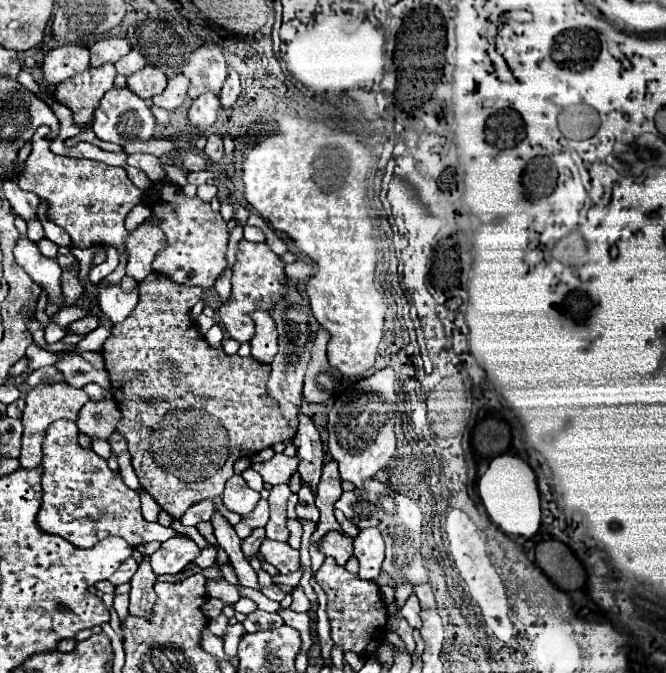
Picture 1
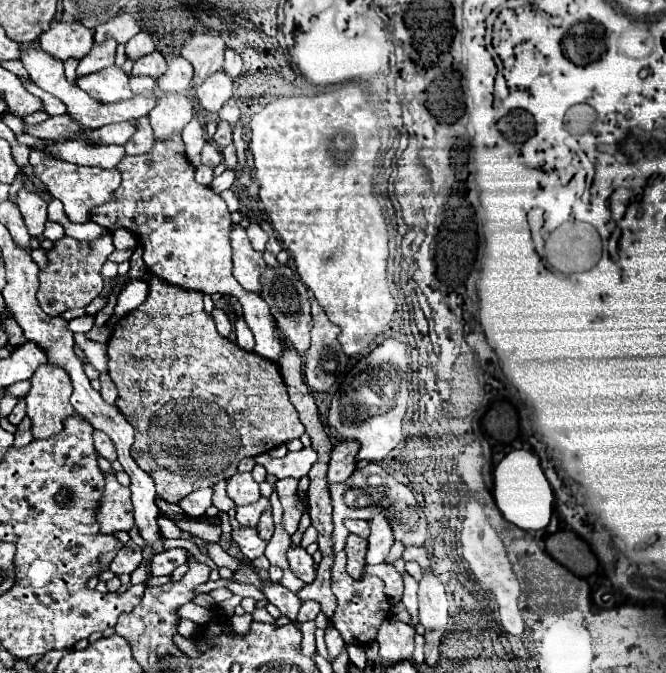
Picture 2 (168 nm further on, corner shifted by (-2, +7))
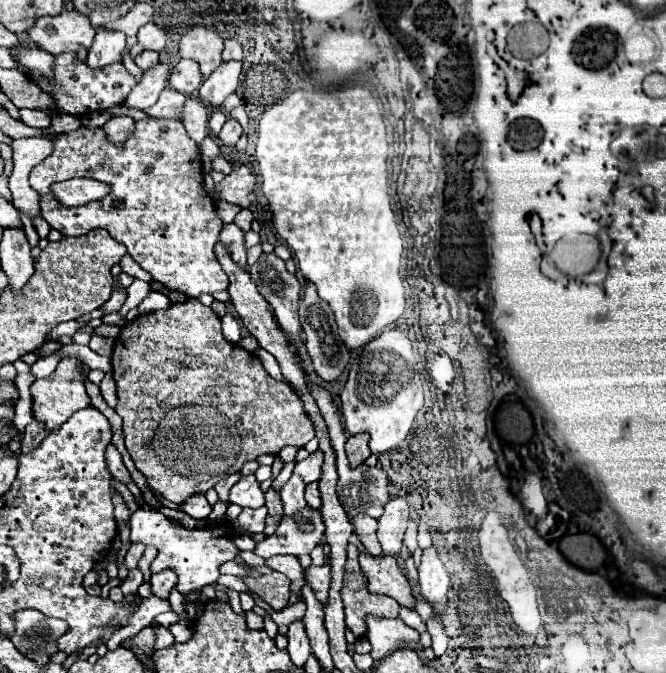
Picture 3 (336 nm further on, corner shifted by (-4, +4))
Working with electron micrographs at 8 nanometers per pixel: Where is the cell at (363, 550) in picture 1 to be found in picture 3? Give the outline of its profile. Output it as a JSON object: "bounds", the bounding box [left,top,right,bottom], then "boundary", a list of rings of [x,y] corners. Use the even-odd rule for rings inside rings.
{"bounds":[377,495,409,555],"boundary":[[[395,495],[385,505],[383,515],[379,517],[377,539],[379,539],[385,555],[397,555],[401,551],[401,541],[403,541],[403,533],[407,529],[407,521],[409,521],[409,505],[405,499]]]}

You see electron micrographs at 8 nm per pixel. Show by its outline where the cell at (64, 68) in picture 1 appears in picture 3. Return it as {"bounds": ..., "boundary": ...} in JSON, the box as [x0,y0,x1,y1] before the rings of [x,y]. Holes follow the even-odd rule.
{"bounds":[27,11,97,55],"boundary":[[[65,11],[55,17],[39,17],[27,33],[39,49],[61,55],[91,49],[97,29],[91,27],[87,17],[83,17],[81,13]]]}

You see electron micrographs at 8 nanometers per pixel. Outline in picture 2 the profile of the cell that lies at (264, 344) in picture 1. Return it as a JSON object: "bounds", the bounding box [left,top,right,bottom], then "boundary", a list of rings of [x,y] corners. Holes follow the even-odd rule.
{"bounds":[91,132,281,362],"boundary":[[[175,132],[175,134],[167,136],[165,140],[155,140],[155,146],[145,154],[123,156],[123,160],[115,168],[121,172],[121,186],[117,188],[117,194],[113,194],[113,202],[105,202],[103,206],[97,206],[97,210],[93,210],[91,220],[107,230],[125,228],[125,230],[133,232],[143,246],[143,260],[145,260],[147,268],[155,276],[163,278],[165,282],[171,282],[173,286],[179,286],[185,290],[197,290],[203,294],[215,294],[215,292],[233,294],[241,302],[245,322],[255,336],[255,342],[257,342],[255,352],[259,356],[275,362],[277,356],[281,354],[281,344],[275,336],[273,316],[269,312],[269,306],[265,304],[265,300],[259,294],[247,292],[233,278],[231,242],[229,242],[231,214],[219,194],[215,194],[209,186],[195,182],[195,168],[191,166],[191,162],[185,156],[185,144],[181,140],[181,132]]]}

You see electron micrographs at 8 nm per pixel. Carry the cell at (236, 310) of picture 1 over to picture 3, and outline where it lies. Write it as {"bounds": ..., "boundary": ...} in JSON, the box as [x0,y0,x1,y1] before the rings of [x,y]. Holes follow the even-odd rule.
{"bounds":[219,223,249,271],"boundary":[[[227,223],[227,225],[223,227],[219,239],[221,239],[221,243],[227,247],[231,259],[233,259],[243,271],[247,271],[249,265],[247,265],[247,249],[245,249],[245,233],[243,233],[243,229],[241,229],[239,225],[235,225],[235,223]]]}

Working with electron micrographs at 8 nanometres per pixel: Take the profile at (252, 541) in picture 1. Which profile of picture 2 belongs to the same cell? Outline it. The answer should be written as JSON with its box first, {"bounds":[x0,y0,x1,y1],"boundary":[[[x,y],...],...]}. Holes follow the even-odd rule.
{"bounds":[257,510,273,540],"boundary":[[[265,510],[265,514],[261,514],[261,520],[257,524],[259,536],[263,540],[269,540],[273,536],[273,518],[271,518],[271,510]]]}

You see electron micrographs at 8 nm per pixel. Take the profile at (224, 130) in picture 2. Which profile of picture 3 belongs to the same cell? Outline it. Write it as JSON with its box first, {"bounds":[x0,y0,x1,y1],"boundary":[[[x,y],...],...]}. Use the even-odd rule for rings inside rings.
{"bounds":[219,119,241,147],"boundary":[[[227,119],[227,123],[223,125],[223,129],[221,129],[221,133],[219,133],[219,139],[221,139],[221,143],[223,145],[227,145],[227,147],[233,147],[237,141],[239,141],[239,137],[241,137],[241,125],[235,121],[235,119]]]}

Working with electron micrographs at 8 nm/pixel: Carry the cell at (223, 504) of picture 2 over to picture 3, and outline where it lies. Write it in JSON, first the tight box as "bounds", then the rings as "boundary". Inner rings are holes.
{"bounds":[215,475,237,503],"boundary":[[[231,475],[231,477],[227,477],[227,479],[223,479],[223,481],[219,481],[217,485],[215,485],[215,491],[217,491],[217,495],[219,495],[219,501],[223,501],[223,503],[227,503],[229,501],[229,489],[237,483],[237,475]]]}

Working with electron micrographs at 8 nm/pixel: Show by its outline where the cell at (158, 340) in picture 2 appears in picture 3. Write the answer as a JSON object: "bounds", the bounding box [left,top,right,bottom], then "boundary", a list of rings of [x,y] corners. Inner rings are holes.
{"bounds":[111,297,315,505],"boundary":[[[189,297],[183,303],[171,303],[165,309],[159,309],[159,311],[153,311],[153,313],[147,313],[147,315],[139,315],[137,319],[129,321],[119,331],[119,337],[115,339],[115,349],[113,349],[113,355],[111,355],[111,365],[113,365],[113,377],[117,381],[117,395],[119,395],[119,405],[115,407],[115,411],[123,419],[123,435],[125,435],[127,451],[129,451],[135,467],[147,477],[149,485],[157,493],[161,493],[167,501],[173,501],[177,505],[185,503],[193,495],[205,493],[207,489],[215,487],[223,477],[239,473],[245,461],[253,461],[253,459],[257,459],[263,453],[277,455],[287,445],[305,447],[315,437],[315,431],[311,429],[311,421],[303,413],[299,397],[293,393],[293,389],[287,383],[283,383],[283,381],[275,381],[263,369],[263,365],[261,365],[261,361],[257,359],[255,353],[249,353],[249,351],[241,349],[235,343],[225,341],[225,337],[221,333],[221,319],[213,313],[211,307],[203,305],[199,299]]]}

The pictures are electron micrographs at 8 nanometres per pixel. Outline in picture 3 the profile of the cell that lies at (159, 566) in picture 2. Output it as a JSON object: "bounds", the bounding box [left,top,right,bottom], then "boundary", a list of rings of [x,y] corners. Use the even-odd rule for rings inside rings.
{"bounds":[149,569,177,599],"boundary":[[[163,569],[163,571],[155,573],[149,583],[151,583],[151,587],[153,587],[153,595],[167,599],[171,587],[177,583],[177,573],[175,573],[173,569]]]}

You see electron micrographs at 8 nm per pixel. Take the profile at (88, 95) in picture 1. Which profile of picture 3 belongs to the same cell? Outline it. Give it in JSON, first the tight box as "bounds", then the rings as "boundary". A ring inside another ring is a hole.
{"bounds":[87,27,125,69],"boundary":[[[103,27],[97,29],[95,41],[87,55],[87,65],[91,69],[101,69],[105,65],[121,61],[121,51],[125,49],[125,35],[119,31],[105,31]]]}

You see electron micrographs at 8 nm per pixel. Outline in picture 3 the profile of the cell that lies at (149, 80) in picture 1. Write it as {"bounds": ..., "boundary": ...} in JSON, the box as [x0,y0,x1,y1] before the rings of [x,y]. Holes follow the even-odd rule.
{"bounds":[135,51,159,71],"boundary":[[[143,51],[141,55],[135,57],[135,65],[141,67],[143,71],[151,69],[151,67],[157,65],[157,63],[159,63],[159,53],[155,53],[155,51]]]}

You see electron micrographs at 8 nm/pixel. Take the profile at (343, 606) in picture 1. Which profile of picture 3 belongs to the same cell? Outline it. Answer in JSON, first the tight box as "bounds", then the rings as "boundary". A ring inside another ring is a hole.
{"bounds":[341,541,401,637],"boundary":[[[351,541],[347,547],[347,565],[345,565],[345,577],[343,577],[343,587],[341,587],[347,629],[353,631],[355,637],[367,635],[367,623],[365,623],[367,615],[397,617],[399,607],[401,607],[389,595],[375,595],[367,591],[363,573],[357,563],[359,549],[361,547],[357,541]]]}

